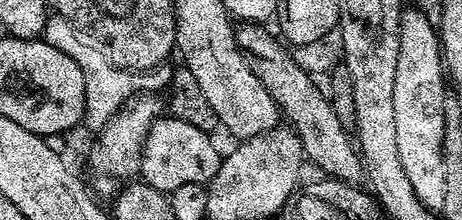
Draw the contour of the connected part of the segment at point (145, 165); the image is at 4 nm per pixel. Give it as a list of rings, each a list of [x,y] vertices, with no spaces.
[[[171,114],[161,115],[152,123],[150,134],[146,134],[146,142],[140,151],[139,175],[143,183],[165,194],[190,183],[207,185],[218,173],[222,159],[222,152],[216,149],[212,139],[209,133],[198,130],[198,126],[190,126],[190,122],[182,122]]]

